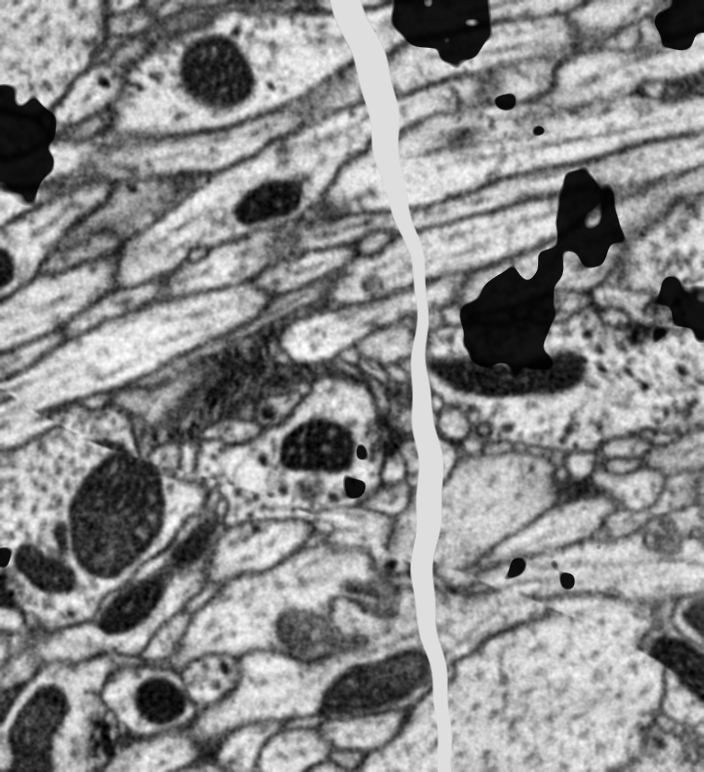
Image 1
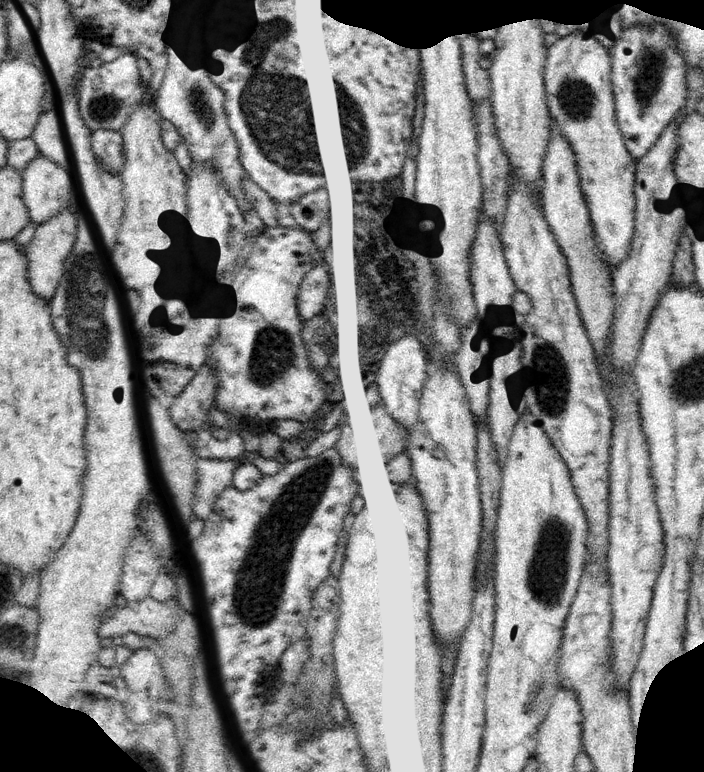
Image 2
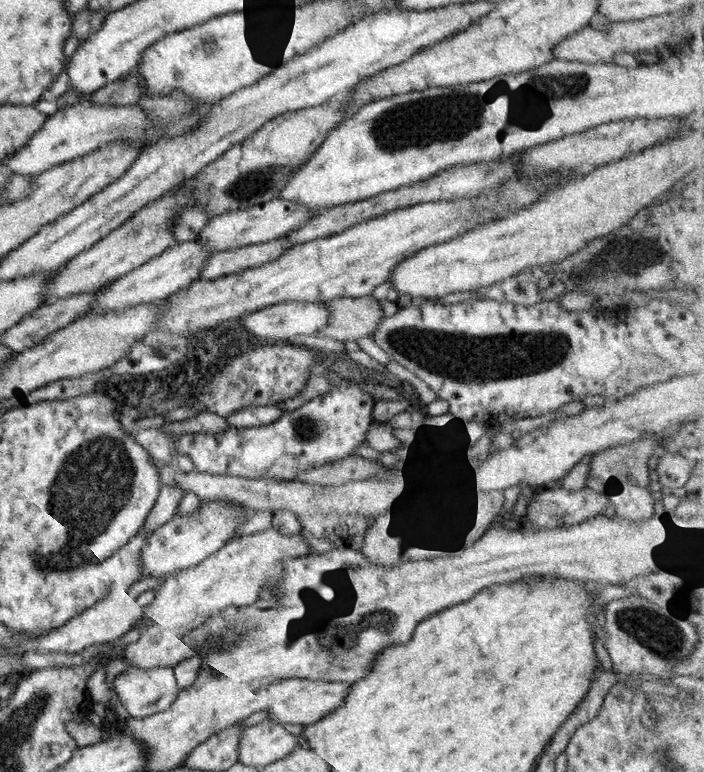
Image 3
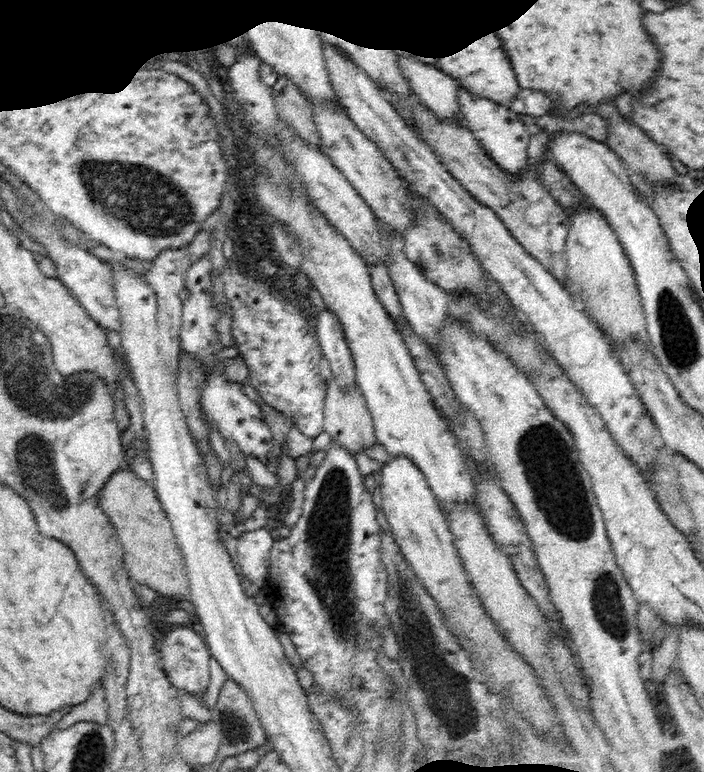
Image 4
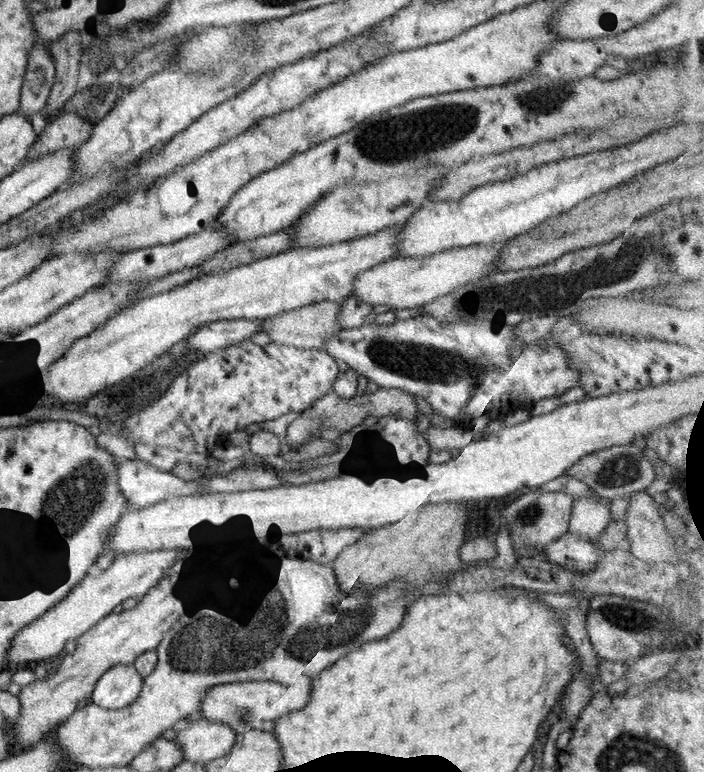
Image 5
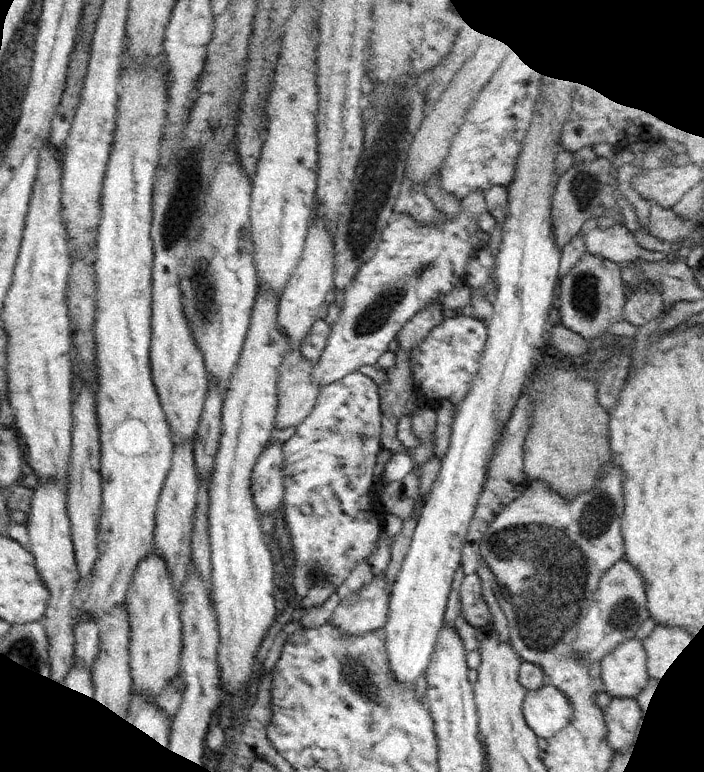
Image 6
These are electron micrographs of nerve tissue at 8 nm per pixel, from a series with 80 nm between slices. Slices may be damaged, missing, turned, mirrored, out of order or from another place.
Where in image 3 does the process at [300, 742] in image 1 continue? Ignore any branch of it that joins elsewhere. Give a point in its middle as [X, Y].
[267, 743]

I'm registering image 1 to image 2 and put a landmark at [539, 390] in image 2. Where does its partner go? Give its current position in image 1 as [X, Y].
[277, 208]

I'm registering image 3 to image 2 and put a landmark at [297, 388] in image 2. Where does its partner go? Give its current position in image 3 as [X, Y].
[340, 394]

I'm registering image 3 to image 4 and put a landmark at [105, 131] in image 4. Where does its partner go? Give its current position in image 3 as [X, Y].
[34, 535]

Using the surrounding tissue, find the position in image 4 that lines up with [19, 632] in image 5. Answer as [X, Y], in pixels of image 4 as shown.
[2, 162]

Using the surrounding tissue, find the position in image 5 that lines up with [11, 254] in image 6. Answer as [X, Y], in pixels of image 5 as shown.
[284, 5]

